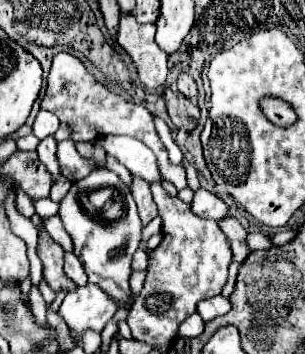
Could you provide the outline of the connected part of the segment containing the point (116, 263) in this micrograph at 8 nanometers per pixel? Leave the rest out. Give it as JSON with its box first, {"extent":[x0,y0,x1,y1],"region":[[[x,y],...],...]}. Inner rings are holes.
{"extent":[59,168,141,306],"region":[[[97,168],[87,178],[73,182],[69,192],[59,202],[59,216],[63,220],[65,230],[73,238],[73,250],[77,250],[77,258],[81,260],[85,274],[89,276],[89,282],[99,284],[111,298],[115,298],[119,302],[119,306],[123,306],[127,302],[127,298],[131,296],[131,288],[129,288],[131,258],[141,242],[141,220],[139,220],[137,206],[135,206],[129,186],[125,186],[115,172],[111,172],[107,168]],[[99,188],[113,190],[113,210],[115,212],[105,214],[105,218],[91,216],[81,202],[83,196],[87,196],[91,190],[99,190]]]}

